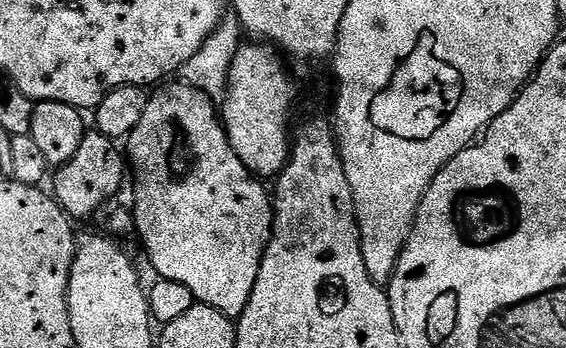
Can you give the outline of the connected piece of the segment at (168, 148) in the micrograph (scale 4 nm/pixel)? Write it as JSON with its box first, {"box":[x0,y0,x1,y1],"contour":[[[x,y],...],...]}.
{"box":[126,81,272,321],"contour":[[[176,81],[165,82],[149,94],[146,113],[142,113],[142,121],[138,121],[138,125],[126,140],[126,159],[130,164],[131,174],[132,171],[136,174],[136,200],[130,203],[134,231],[136,235],[140,234],[140,243],[144,246],[144,251],[148,254],[148,259],[152,262],[153,269],[157,271],[155,274],[159,278],[178,281],[182,285],[186,285],[186,289],[192,291],[192,298],[197,304],[218,309],[218,313],[235,321],[246,309],[246,305],[250,301],[250,293],[254,293],[254,281],[258,281],[258,273],[264,260],[264,250],[268,247],[268,241],[272,237],[270,191],[269,188],[268,191],[264,188],[267,186],[257,176],[246,169],[246,165],[242,165],[238,153],[234,153],[228,135],[224,132],[221,112],[214,100],[206,92],[199,91],[198,88],[192,87],[188,83],[172,82]]]}

